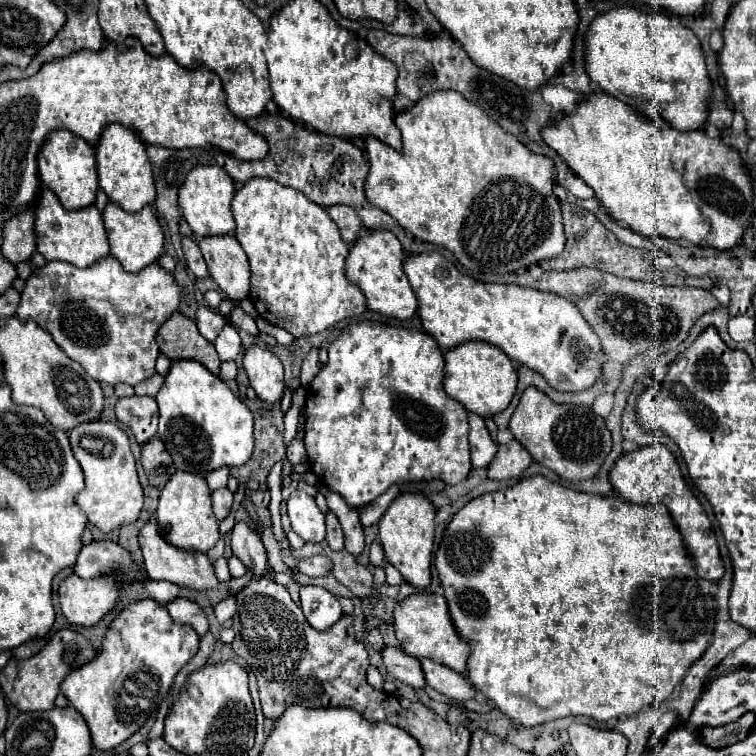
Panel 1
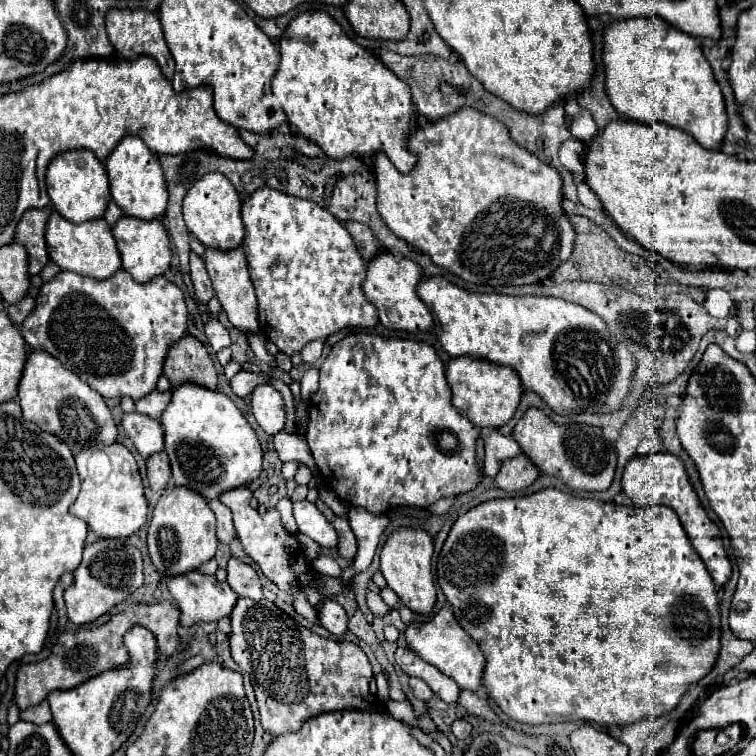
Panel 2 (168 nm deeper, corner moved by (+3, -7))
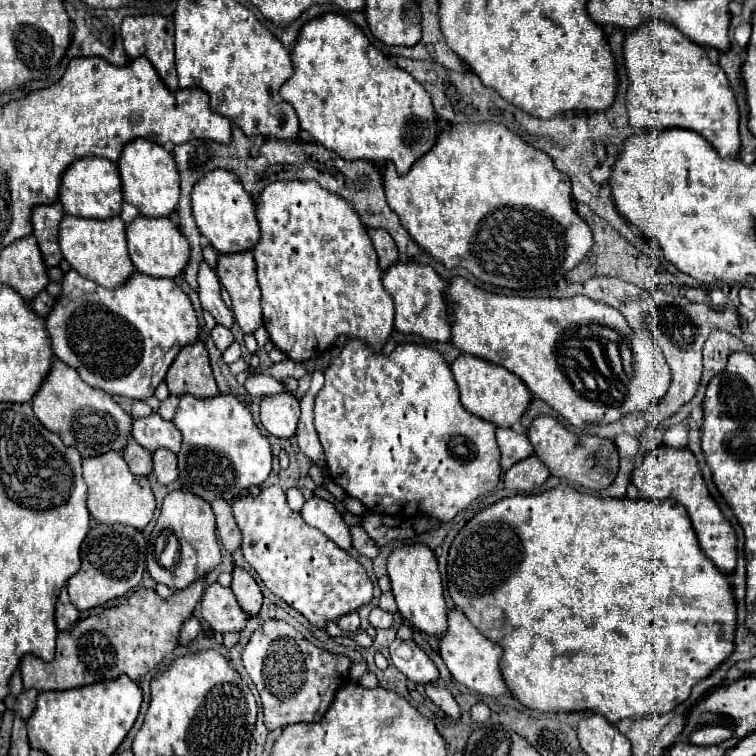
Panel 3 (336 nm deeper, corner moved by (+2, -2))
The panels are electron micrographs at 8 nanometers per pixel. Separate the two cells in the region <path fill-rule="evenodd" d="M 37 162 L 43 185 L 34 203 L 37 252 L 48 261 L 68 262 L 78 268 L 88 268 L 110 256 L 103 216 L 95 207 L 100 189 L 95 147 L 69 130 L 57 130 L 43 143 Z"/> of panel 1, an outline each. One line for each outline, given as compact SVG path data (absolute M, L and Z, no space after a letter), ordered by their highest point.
M69 130L51 132L38 156L39 176L44 187L59 198L66 210L81 210L95 205L98 184L95 147Z
M43 186L34 207L37 252L46 260L68 262L78 268L88 268L102 258L110 256L111 250L103 216L102 213L98 213L95 205L81 210L66 210L57 195Z

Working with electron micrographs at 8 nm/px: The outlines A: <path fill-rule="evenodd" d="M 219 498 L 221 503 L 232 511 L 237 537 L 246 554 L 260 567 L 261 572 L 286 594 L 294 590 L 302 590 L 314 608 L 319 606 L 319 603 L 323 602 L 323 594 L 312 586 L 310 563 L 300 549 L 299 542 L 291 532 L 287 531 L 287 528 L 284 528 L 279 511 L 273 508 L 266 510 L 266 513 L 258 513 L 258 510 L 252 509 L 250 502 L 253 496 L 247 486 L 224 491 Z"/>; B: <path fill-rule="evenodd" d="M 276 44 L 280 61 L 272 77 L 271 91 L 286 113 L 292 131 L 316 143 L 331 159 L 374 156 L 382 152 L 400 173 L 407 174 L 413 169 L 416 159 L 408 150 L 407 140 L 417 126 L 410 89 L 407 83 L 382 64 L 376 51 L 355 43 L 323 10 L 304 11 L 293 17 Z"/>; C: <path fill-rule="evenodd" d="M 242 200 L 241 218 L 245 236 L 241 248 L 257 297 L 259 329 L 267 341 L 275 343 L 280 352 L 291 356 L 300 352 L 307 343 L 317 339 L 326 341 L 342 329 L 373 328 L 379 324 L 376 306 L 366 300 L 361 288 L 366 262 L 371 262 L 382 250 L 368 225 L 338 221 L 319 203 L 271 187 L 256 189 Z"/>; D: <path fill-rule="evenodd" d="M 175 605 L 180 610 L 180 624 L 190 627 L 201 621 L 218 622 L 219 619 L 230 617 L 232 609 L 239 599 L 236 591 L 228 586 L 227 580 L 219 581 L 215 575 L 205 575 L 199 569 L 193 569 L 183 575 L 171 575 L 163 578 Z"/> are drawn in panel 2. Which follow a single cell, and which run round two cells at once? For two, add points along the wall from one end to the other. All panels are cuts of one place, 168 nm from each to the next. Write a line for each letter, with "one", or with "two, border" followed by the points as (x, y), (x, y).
A: one
B: one
C: two, border (343, 222), (343, 226), (365, 262)
D: one

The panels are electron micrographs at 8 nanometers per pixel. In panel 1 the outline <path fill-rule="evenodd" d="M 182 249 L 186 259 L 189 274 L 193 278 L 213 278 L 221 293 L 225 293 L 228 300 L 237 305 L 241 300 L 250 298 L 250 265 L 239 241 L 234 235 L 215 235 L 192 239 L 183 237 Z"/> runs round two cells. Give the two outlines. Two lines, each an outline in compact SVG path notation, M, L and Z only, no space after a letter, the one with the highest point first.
M215 235L197 238L209 275L221 293L237 305L250 298L250 265L234 235Z
M183 237L182 244L189 274L196 279L209 277L207 264L202 256L201 249L199 249L199 245L197 245L197 239Z

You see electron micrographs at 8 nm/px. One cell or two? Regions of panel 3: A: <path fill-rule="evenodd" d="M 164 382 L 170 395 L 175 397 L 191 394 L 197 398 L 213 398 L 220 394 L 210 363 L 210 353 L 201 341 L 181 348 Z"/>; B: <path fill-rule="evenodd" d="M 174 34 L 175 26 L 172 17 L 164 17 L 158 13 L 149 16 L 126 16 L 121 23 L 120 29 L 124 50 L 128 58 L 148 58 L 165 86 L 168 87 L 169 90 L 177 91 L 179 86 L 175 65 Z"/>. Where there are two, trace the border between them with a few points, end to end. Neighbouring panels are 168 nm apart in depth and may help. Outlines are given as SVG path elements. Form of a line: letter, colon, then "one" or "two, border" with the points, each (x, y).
A: one
B: one

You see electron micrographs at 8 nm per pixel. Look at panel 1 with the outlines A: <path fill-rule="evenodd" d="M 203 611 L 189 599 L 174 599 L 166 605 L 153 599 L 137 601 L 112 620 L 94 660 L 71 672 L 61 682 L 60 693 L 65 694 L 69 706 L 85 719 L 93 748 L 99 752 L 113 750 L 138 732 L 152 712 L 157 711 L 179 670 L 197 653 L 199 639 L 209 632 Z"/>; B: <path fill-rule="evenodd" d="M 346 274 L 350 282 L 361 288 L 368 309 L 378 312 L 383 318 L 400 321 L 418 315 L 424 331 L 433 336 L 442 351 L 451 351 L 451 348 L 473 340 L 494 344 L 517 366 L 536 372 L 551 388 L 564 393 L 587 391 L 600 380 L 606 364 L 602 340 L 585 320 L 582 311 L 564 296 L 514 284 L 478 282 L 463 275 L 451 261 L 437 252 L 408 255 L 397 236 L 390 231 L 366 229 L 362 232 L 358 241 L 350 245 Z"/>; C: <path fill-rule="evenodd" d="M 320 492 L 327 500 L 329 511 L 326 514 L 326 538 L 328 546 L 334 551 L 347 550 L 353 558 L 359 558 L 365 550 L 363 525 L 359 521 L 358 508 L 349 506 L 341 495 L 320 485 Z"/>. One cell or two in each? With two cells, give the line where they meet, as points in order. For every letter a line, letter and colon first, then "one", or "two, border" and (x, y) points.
A: two, border (166, 605), (165, 609), (168, 615), (176, 623), (188, 625), (199, 638)
B: two, border (407, 254), (403, 262), (403, 271), (418, 301), (418, 314)
C: two, border (329, 511), (335, 514), (340, 523), (344, 538), (344, 549)

